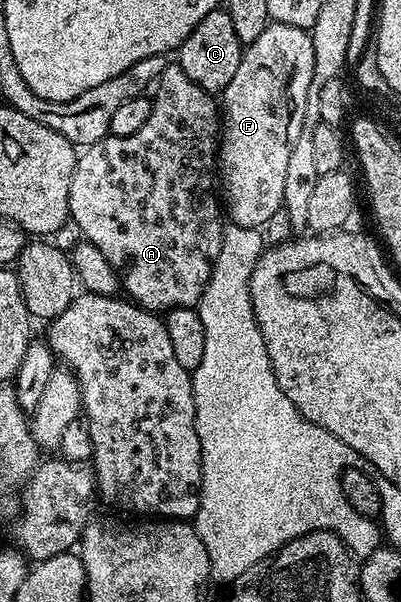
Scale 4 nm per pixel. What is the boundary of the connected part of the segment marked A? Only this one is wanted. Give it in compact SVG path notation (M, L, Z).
M168 65L164 69L161 79L156 84L156 92L158 96L153 96L152 99L152 113L148 113L148 121L144 121L143 127L141 127L137 133L132 133L132 137L116 137L115 135L107 135L106 138L102 139L99 143L93 143L91 147L85 148L78 156L78 164L74 167L72 173L72 185L70 186L70 218L76 221L76 225L80 225L82 230L82 238L90 242L96 248L100 249L101 253L106 258L107 262L114 267L115 271L121 278L121 286L124 288L125 294L129 296L133 302L137 303L139 307L146 308L147 311L155 313L167 313L176 307L193 308L197 304L199 297L204 293L204 289L208 285L210 280L210 274L214 268L214 259L220 253L220 245L222 244L222 233L224 230L224 222L222 223L222 217L224 221L224 211L220 206L220 195L216 190L216 156L219 154L219 140L220 140L220 107L216 102L214 104L215 96L211 92L206 91L200 85L196 85L196 81L192 81L188 77L188 73L184 73L184 69L177 65Z

